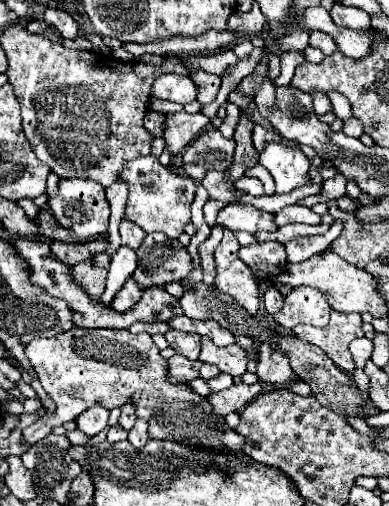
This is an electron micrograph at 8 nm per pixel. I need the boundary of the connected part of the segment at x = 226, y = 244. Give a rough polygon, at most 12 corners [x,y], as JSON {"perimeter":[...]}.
{"perimeter":[[234,232],[214,250],[214,286],[256,316],[258,282]]}

